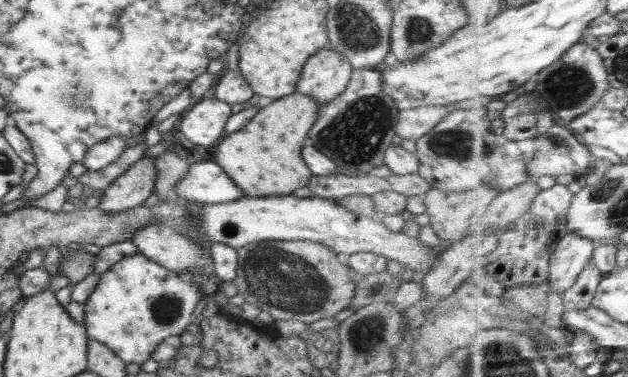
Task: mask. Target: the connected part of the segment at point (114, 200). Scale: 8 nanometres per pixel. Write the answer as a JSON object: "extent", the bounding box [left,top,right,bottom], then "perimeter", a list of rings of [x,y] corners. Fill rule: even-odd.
{"extent":[98,155,155,213],"perimeter":[[[143,155],[102,191],[98,208],[105,213],[115,213],[143,204],[155,189],[155,162],[155,158]]]}

